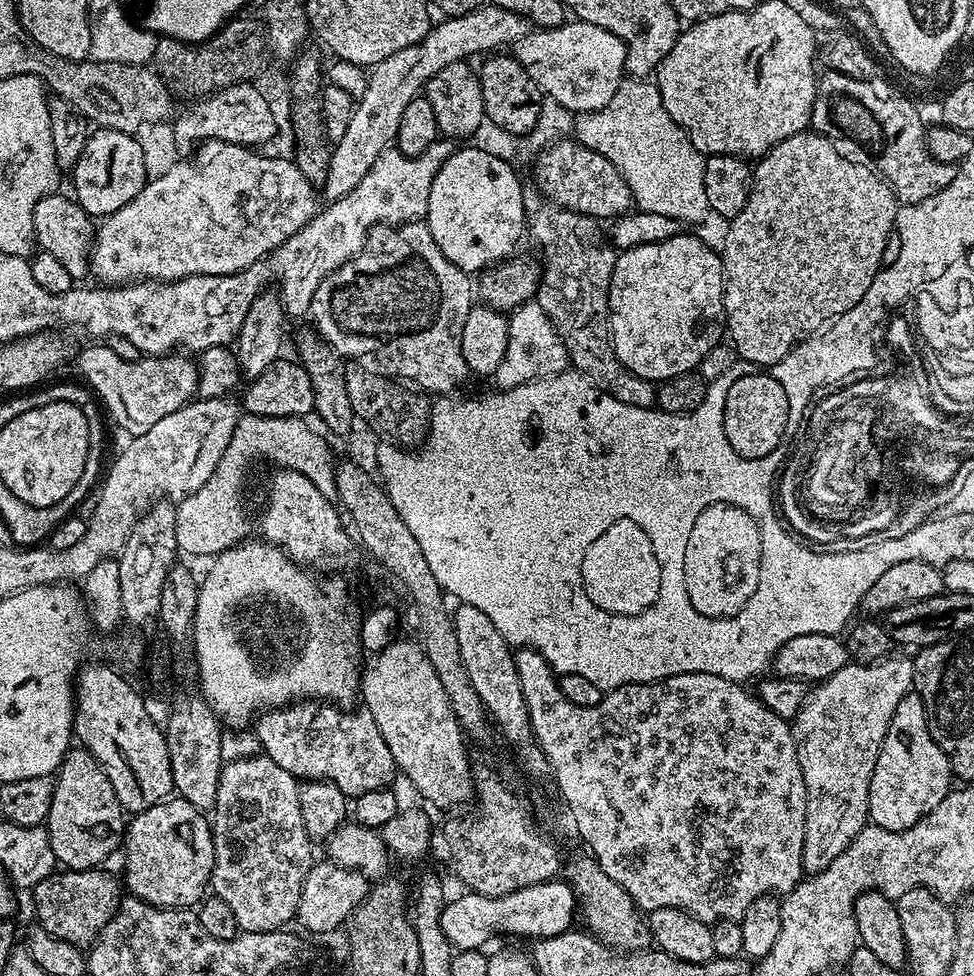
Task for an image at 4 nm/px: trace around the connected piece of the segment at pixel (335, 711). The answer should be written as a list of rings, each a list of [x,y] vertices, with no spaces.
[[[304,700],[259,713],[254,729],[263,755],[301,781],[329,780],[346,798],[389,787],[398,769],[386,738],[367,710],[348,711],[332,702]]]

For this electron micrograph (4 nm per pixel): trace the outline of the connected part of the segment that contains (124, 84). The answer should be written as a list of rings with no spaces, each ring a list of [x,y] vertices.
[[[89,58],[79,62],[60,60],[53,68],[43,68],[39,69],[38,75],[53,95],[68,100],[81,113],[90,111],[92,103],[100,108],[116,108],[115,123],[129,134],[135,133],[143,124],[159,124],[173,115],[174,93],[151,67],[118,62],[103,64],[101,60]]]

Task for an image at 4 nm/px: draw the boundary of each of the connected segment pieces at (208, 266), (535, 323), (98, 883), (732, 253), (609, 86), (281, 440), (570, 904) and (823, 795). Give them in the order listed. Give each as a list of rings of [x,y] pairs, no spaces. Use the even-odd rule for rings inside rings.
[[[225,140],[215,141],[214,148],[220,151],[220,156],[214,157],[208,165],[173,162],[168,166],[166,174],[149,179],[142,191],[130,203],[119,208],[113,216],[107,217],[101,223],[104,224],[101,228],[99,225],[95,229],[90,257],[90,272],[93,277],[96,275],[100,279],[97,281],[101,285],[127,286],[133,282],[167,282],[181,280],[187,276],[229,276],[234,272],[250,268],[253,264],[263,261],[265,257],[284,245],[291,236],[298,234],[298,230],[302,230],[302,226],[306,226],[315,218],[318,211],[318,203],[316,204],[317,189],[300,175],[298,166],[291,159],[283,160],[280,156],[263,156],[260,153],[263,151],[253,150],[243,144],[231,144]]]
[[[520,304],[507,313],[507,318],[506,354],[502,354],[502,362],[498,362],[498,370],[494,374],[497,389],[513,388],[515,384],[525,384],[527,380],[540,380],[543,376],[569,371],[566,346],[540,304]]]
[[[56,870],[34,889],[36,916],[39,927],[51,936],[62,938],[77,946],[91,945],[92,941],[110,922],[122,899],[122,884],[119,879],[107,876],[104,870],[74,872]],[[121,888],[121,892],[120,892]]]
[[[805,130],[778,142],[770,151],[759,157],[752,174],[750,198],[746,198],[746,206],[742,206],[739,214],[731,217],[729,224],[732,225],[729,226],[728,233],[724,236],[724,248],[719,249],[720,261],[724,264],[724,323],[727,335],[729,337],[732,335],[731,347],[737,357],[749,365],[752,363],[771,366],[781,363],[805,336],[821,331],[829,322],[835,320],[846,310],[850,310],[850,306],[858,306],[858,302],[862,302],[862,294],[866,294],[866,290],[870,290],[870,282],[874,282],[874,278],[880,272],[886,238],[896,226],[898,207],[896,193],[893,185],[873,171],[871,167],[868,169],[864,164],[855,164],[854,161],[847,160],[836,149],[835,143],[837,141],[833,137],[820,135],[815,130]]]
[[[573,19],[557,28],[529,31],[511,45],[510,52],[551,103],[561,104],[573,114],[602,110],[626,76],[626,46],[610,30],[585,20]]]
[[[241,415],[234,432],[210,478],[196,492],[191,492],[175,505],[176,546],[188,556],[215,558],[237,543],[236,499],[244,484],[252,460],[269,460],[276,468],[289,468],[301,472],[324,496],[331,497],[336,490],[333,461],[328,461],[329,441],[323,435],[312,436],[303,419],[294,416]],[[257,415],[257,416],[256,416]]]
[[[560,878],[505,892],[502,896],[483,896],[471,890],[463,894],[465,896],[460,896],[457,900],[449,899],[441,915],[441,928],[456,950],[483,949],[484,940],[499,932],[532,936],[531,938],[557,936],[573,927],[572,915],[575,917],[578,912],[572,887]]]
[[[896,655],[875,664],[848,663],[807,693],[791,721],[806,782],[805,873],[826,870],[869,823],[870,778],[880,747],[892,725],[892,715],[901,711],[904,695],[913,691],[912,661],[907,655]]]

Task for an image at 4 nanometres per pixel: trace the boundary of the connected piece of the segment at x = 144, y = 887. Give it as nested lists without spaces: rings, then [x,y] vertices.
[[[179,798],[162,800],[135,813],[122,843],[124,868],[128,871],[122,880],[127,891],[145,905],[153,904],[159,908],[191,909],[199,905],[214,870],[212,833],[209,817]]]

